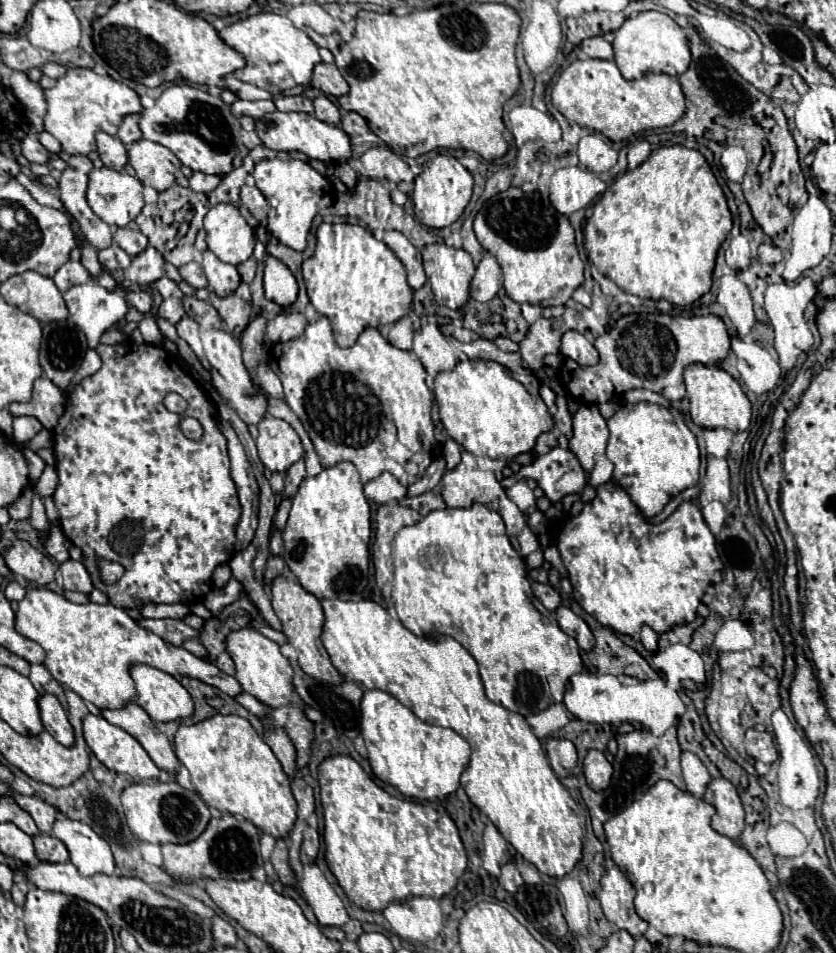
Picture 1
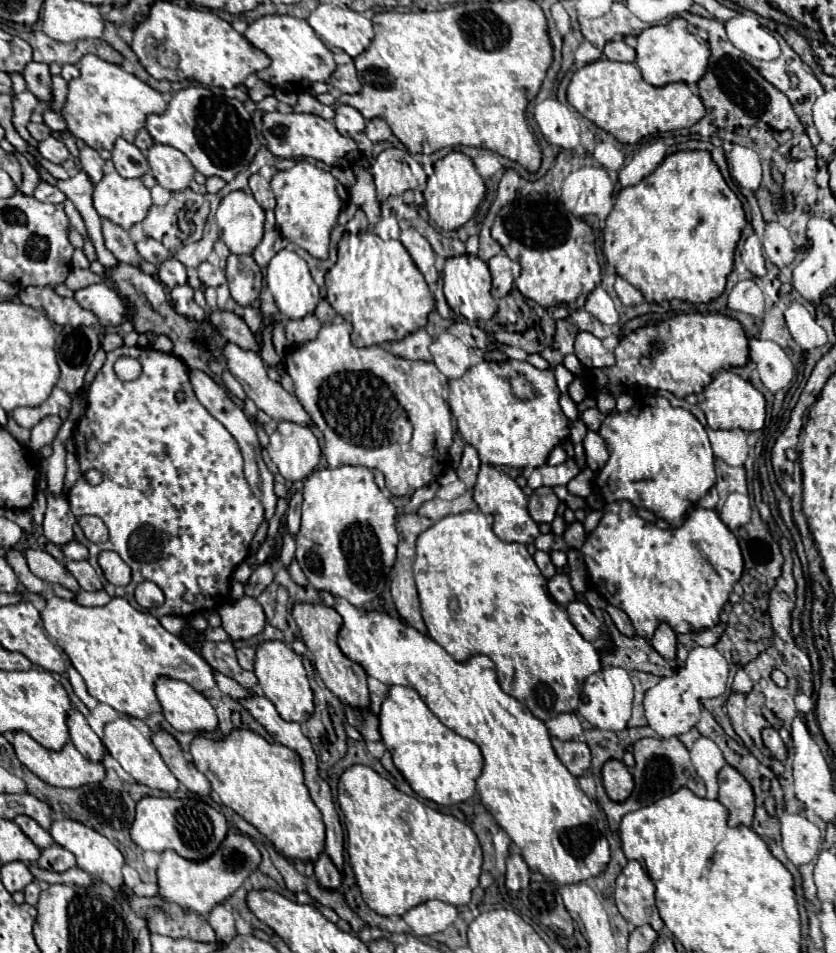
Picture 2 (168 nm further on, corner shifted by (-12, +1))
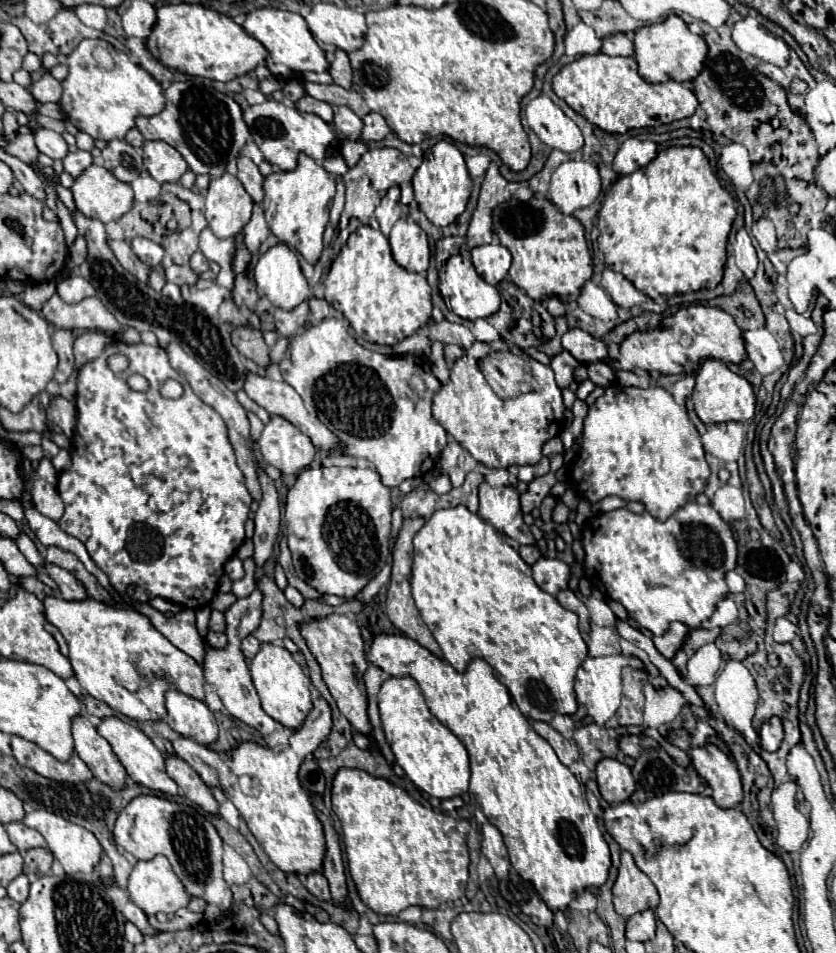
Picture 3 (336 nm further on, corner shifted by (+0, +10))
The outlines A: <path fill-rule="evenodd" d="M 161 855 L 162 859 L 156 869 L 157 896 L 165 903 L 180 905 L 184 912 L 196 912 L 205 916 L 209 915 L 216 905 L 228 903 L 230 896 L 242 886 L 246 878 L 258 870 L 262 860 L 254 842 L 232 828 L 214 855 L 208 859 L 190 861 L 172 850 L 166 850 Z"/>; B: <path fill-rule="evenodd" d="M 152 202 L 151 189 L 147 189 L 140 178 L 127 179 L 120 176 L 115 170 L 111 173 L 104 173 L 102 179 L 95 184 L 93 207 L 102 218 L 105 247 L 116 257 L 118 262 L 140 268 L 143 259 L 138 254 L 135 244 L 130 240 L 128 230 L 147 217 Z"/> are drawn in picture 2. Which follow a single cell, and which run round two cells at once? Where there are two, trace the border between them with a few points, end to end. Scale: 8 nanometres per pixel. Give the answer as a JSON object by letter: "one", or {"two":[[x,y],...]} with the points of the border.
{"A":"one","B":{"two":[[102,218],[111,220],[127,232]]}}

